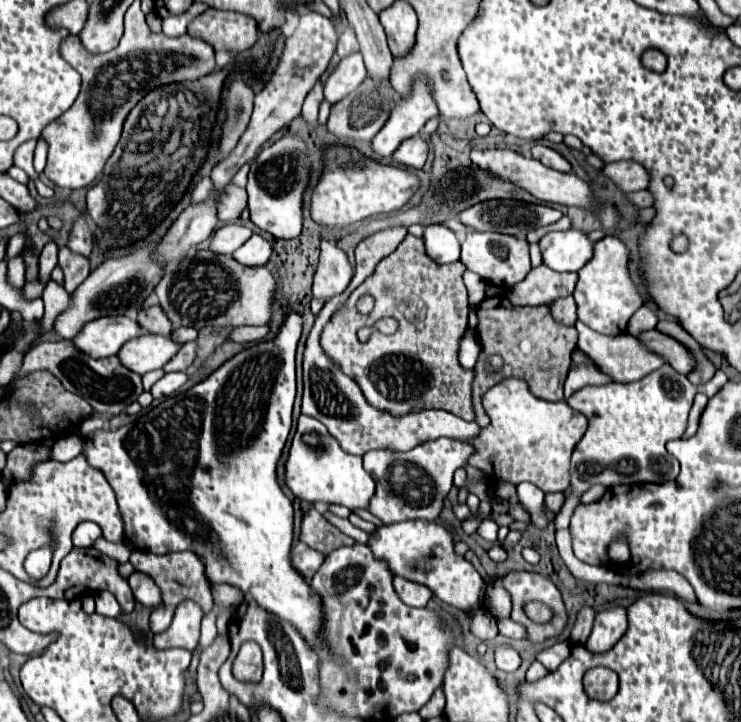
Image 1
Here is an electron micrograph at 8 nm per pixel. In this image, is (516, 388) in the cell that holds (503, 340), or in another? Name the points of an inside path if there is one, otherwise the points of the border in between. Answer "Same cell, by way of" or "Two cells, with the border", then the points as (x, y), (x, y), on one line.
Two cells, with the border (488, 390), (502, 380), (511, 377), (523, 378), (523, 381), (526, 381), (529, 389), (532, 390), (533, 395), (542, 399)

